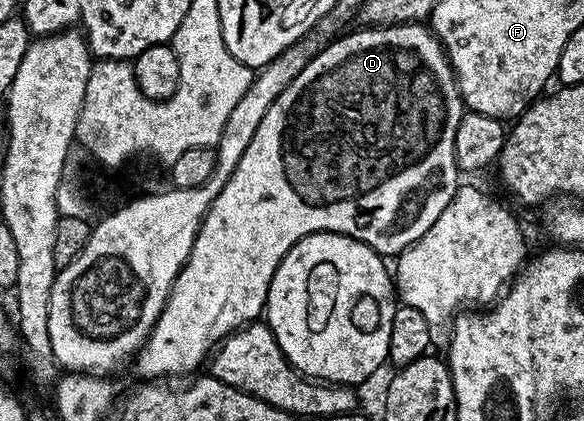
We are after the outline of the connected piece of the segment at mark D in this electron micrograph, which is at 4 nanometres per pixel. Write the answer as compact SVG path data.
M401 23L395 27L362 27L357 29L351 35L343 34L341 37L335 38L333 41L327 42L322 50L310 60L309 65L300 73L300 77L296 77L296 81L292 81L292 85L288 85L288 89L284 89L284 93L280 93L280 97L276 97L276 101L272 105L272 109L268 109L268 113L264 113L264 121L260 121L260 129L256 129L256 137L252 137L252 145L248 145L248 149L244 149L244 157L240 157L240 165L236 165L236 173L232 173L232 177L228 181L228 185L224 185L224 189L220 189L220 193L216 197L216 201L212 201L212 205L208 209L208 213L202 218L200 229L196 233L196 241L192 245L192 249L188 253L188 257L184 261L184 265L180 269L180 273L176 277L176 281L170 286L170 292L166 298L164 309L160 313L160 317L156 321L156 325L150 331L149 337L146 338L146 343L139 349L137 355L132 360L132 367L142 374L141 378L146 381L158 381L163 377L170 377L166 375L186 375L190 377L195 374L194 371L198 366L205 364L209 360L213 350L232 334L233 331L238 331L241 327L246 326L247 323L253 323L265 312L266 298L268 297L268 289L272 277L276 273L276 269L280 265L280 261L297 243L304 237L316 234L317 231L331 231L337 235L347 235L353 239L358 239L361 243L367 243L371 249L378 252L383 257L397 256L406 248L413 246L418 239L424 237L428 229L432 228L433 223L443 213L445 207L453 199L453 195L457 193L460 184L460 172L458 169L458 162L454 159L454 142L456 141L456 125L460 125L462 116L464 114L464 104L462 101L462 94L458 91L458 80L454 77L454 70L450 67L450 58L447 57L446 52L438 38L430 30L429 26L422 23Z

